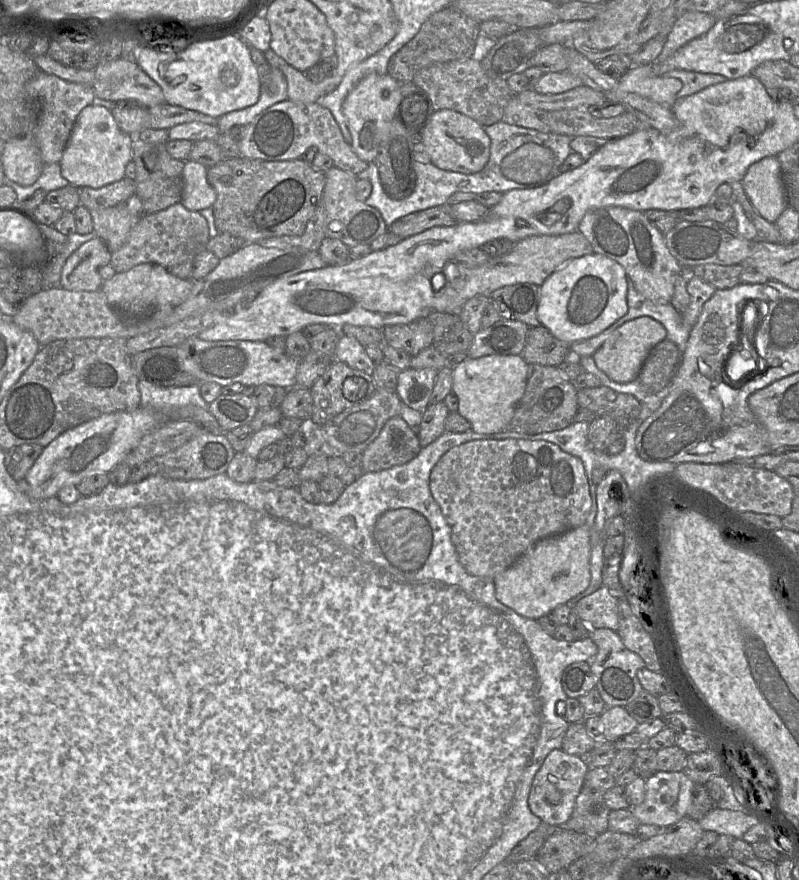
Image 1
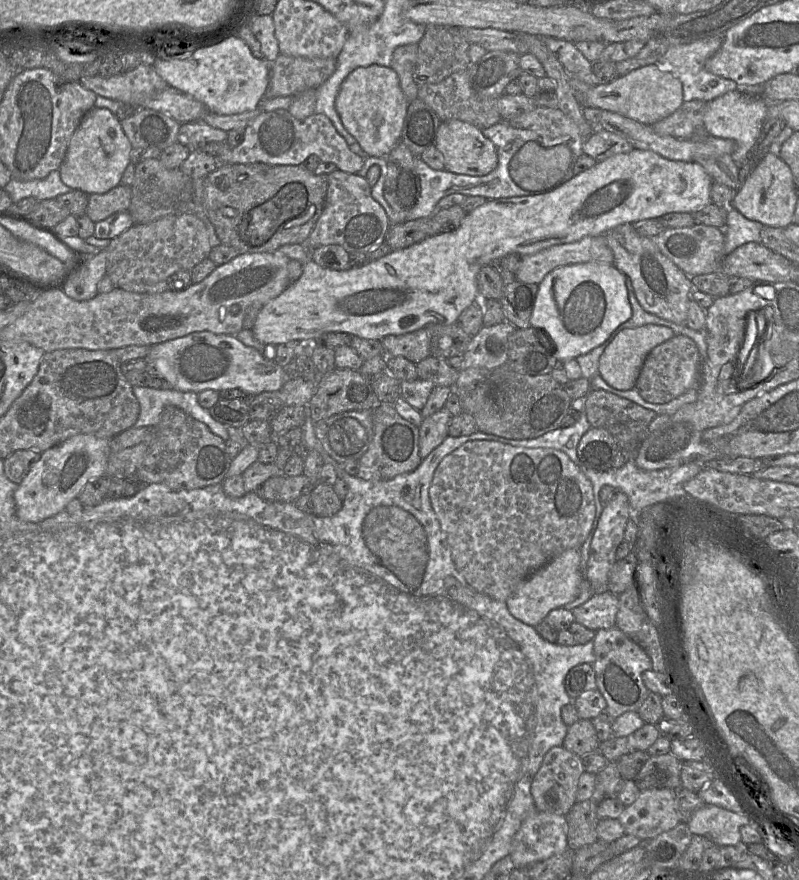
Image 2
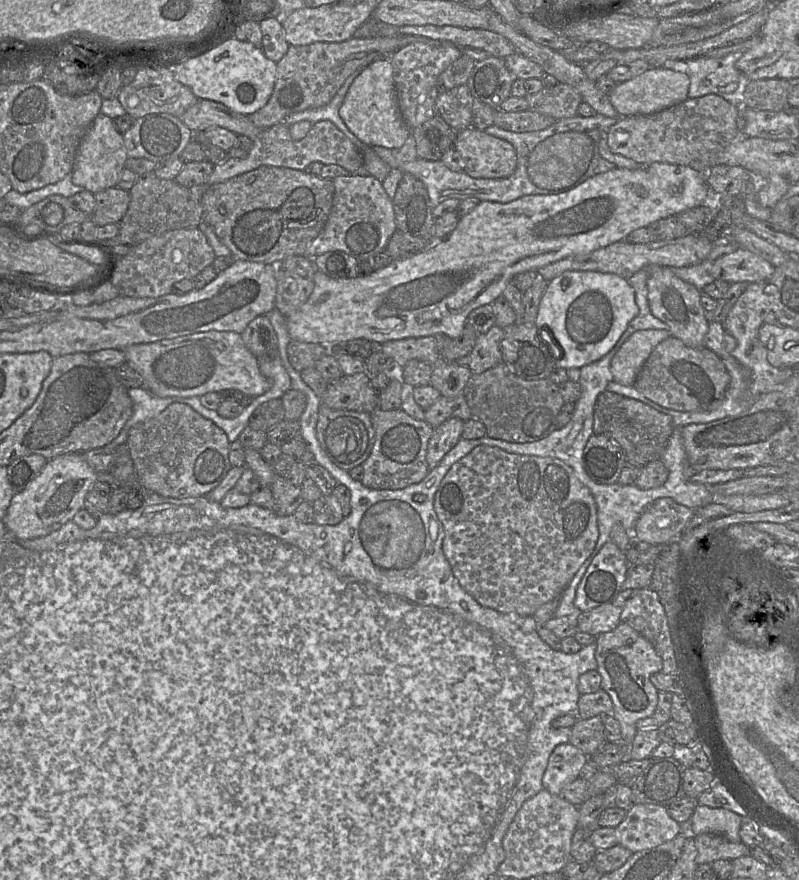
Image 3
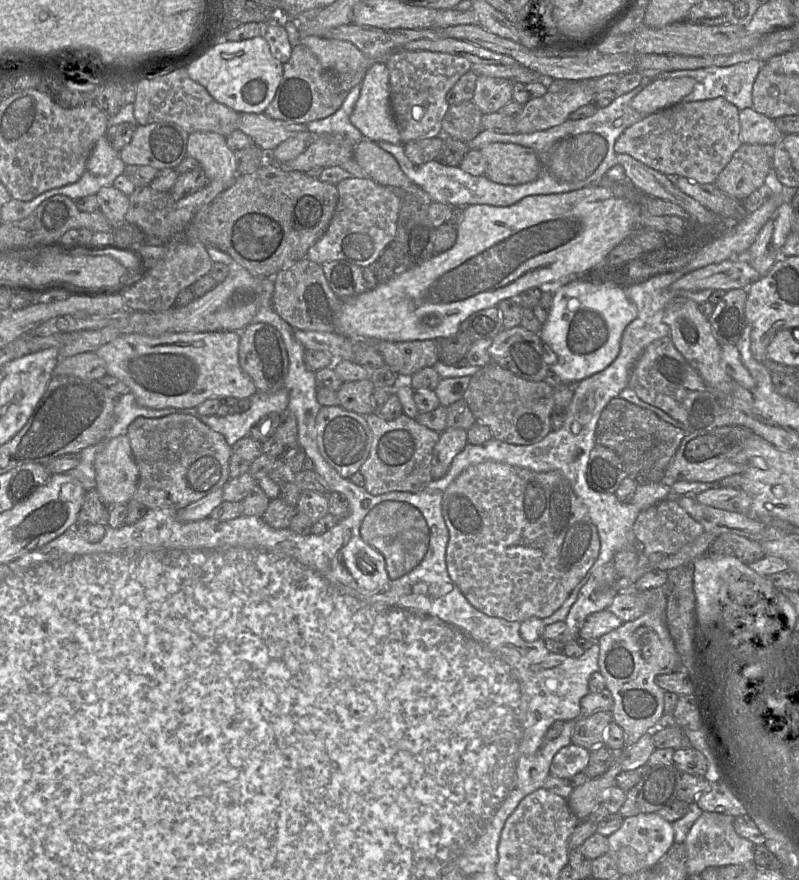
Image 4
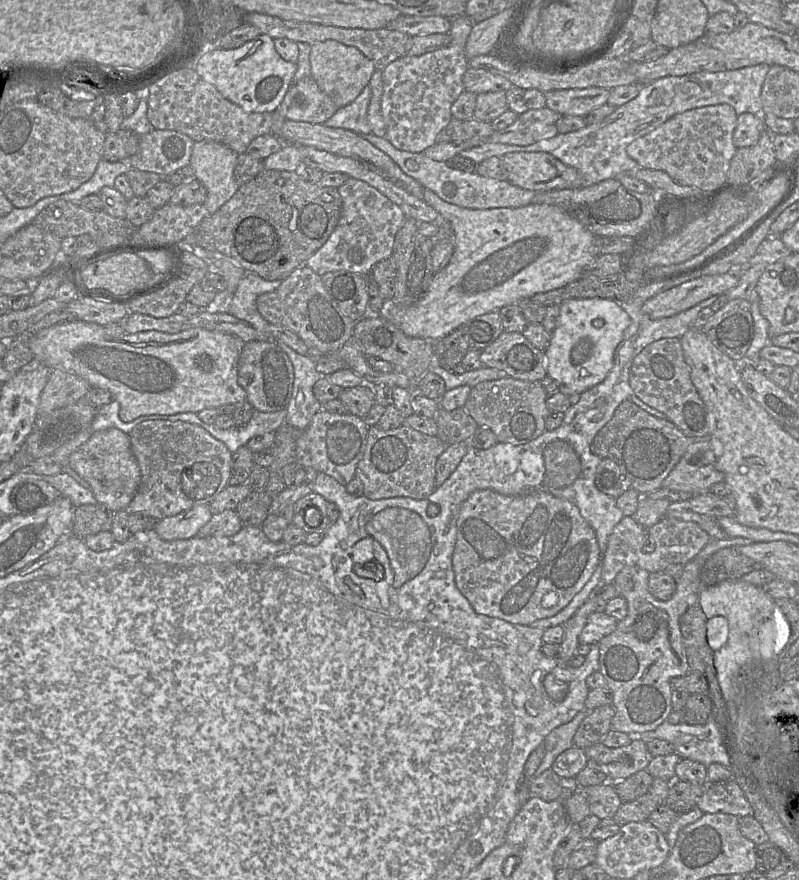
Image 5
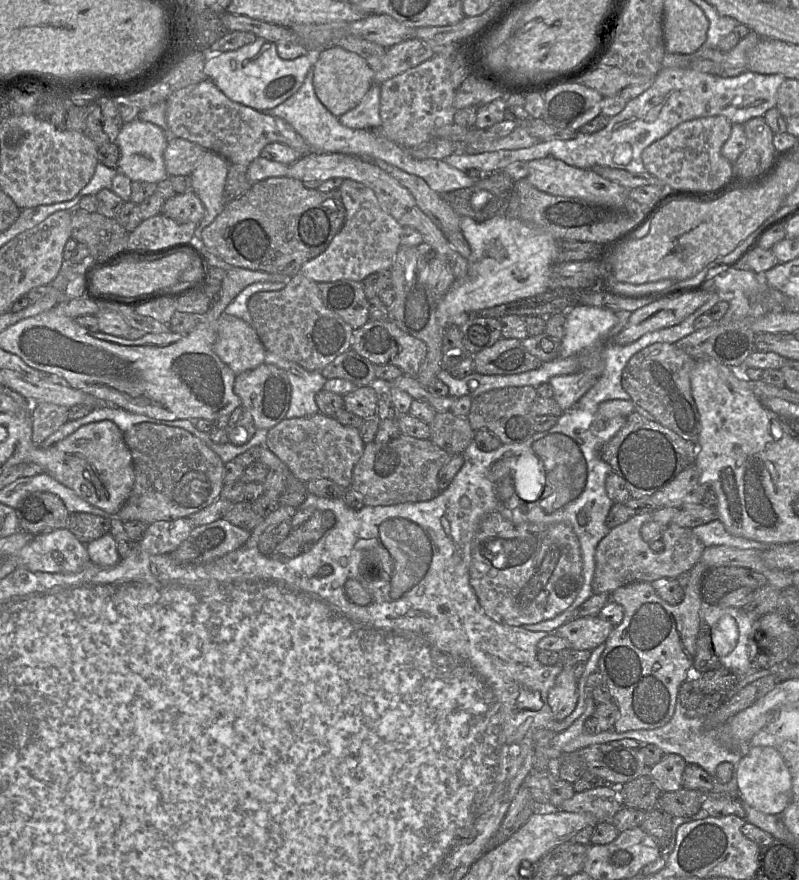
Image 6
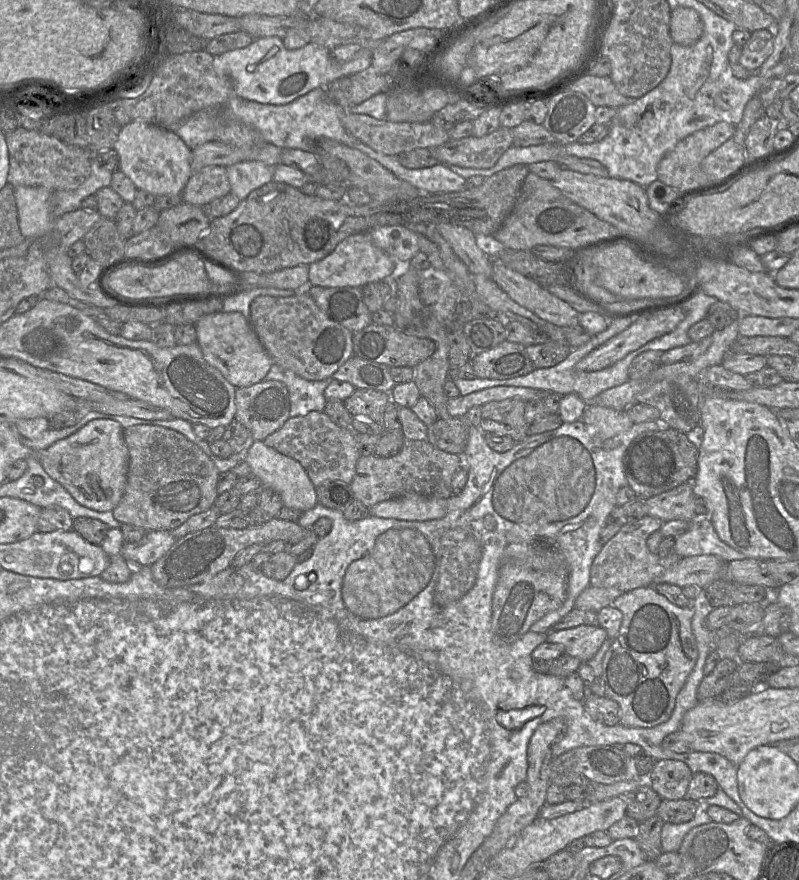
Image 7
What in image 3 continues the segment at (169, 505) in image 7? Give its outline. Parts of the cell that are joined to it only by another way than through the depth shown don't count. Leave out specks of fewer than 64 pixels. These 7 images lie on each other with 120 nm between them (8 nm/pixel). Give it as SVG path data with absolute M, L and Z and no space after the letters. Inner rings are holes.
M174 402L170 404L158 416L144 423L138 424L134 428L132 428L129 432L126 445L129 448L131 458L133 460L137 476L137 485L143 488L146 494L156 493L163 497L176 498L176 499L207 496L214 488L216 488L222 482L222 480L225 478L230 468L232 467L229 460L230 442L227 438L226 433L222 429L220 429L216 424L214 424L212 421L204 418L194 409L192 409L189 405L184 403Z

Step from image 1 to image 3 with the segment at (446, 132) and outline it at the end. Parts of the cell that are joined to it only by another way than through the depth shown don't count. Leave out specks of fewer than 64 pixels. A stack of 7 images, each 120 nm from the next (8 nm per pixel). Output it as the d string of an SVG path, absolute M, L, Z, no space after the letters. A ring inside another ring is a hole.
M483 130L456 131L456 150L465 160L464 172L474 178L506 178L517 166L515 148L509 142Z

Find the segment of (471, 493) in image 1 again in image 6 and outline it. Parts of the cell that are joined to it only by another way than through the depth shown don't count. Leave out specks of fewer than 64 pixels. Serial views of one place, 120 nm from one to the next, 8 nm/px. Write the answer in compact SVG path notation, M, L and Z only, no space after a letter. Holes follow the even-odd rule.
M500 513L485 516L472 540L470 584L486 614L496 622L523 626L550 620L565 611L575 600L583 585L583 562L579 540L564 523L514 524Z

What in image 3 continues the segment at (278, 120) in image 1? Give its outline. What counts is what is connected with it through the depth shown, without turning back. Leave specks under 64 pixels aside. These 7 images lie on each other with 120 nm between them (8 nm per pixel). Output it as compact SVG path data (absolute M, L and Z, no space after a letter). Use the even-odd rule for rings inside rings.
M327 120L314 123L308 134L300 140L294 140L291 137L290 127L284 123L262 129L256 139L251 140L253 145L246 157L227 157L223 162L214 164L213 172L204 187L225 182L261 166L306 170L309 164L319 162L323 165L339 165L350 174L358 172L363 167L361 151L332 122Z

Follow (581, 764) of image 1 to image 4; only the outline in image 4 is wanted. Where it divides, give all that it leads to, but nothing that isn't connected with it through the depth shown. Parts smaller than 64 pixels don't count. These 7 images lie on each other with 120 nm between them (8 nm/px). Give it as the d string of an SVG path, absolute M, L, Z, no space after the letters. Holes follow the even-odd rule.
M571 743L561 748L550 765L550 775L569 779L583 772L589 762L590 750Z

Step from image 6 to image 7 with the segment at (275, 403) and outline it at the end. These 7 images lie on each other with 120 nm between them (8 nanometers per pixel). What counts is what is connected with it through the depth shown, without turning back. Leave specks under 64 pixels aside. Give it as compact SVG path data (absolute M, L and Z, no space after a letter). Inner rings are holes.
M277 380L236 388L235 402L234 419L248 428L256 441L278 430L290 417L288 390Z

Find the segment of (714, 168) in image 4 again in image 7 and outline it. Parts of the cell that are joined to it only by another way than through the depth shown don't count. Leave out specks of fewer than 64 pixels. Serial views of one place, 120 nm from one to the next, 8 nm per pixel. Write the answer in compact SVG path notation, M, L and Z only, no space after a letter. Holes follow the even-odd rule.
M718 122L690 134L678 142L678 144L659 162L657 167L658 180L673 187L678 192L685 192L692 187L711 182L702 170L701 163L712 151L732 138L735 132L736 127L733 124Z

